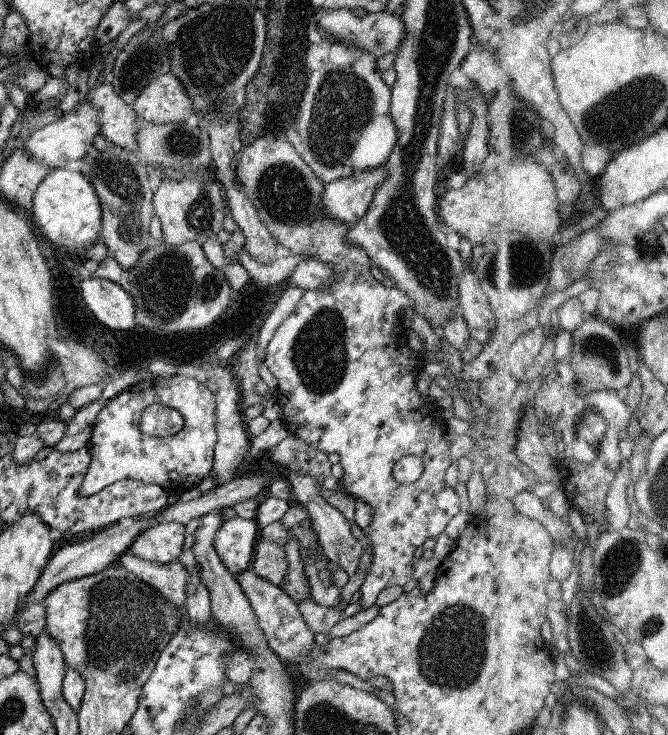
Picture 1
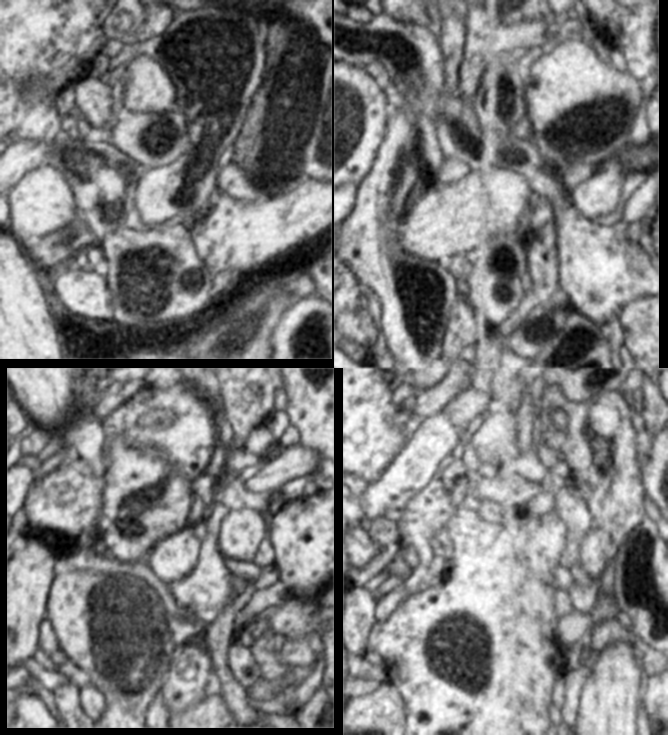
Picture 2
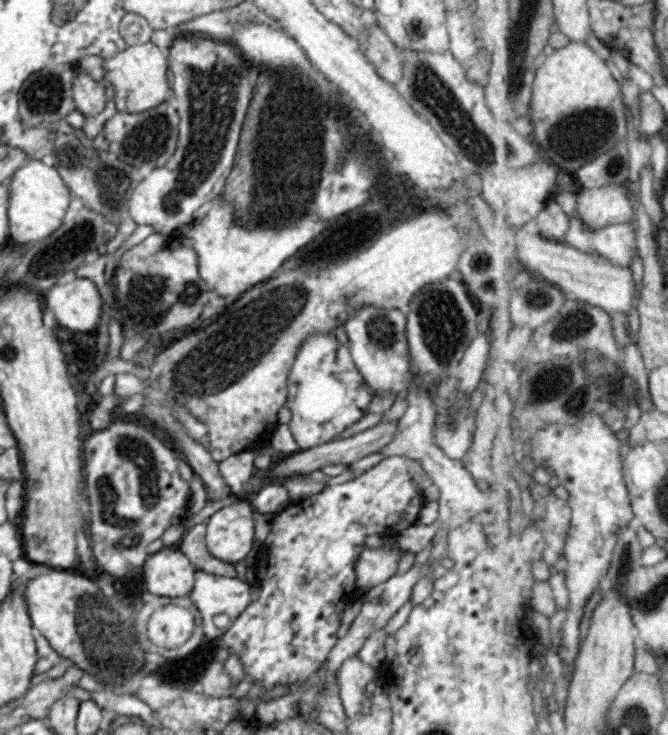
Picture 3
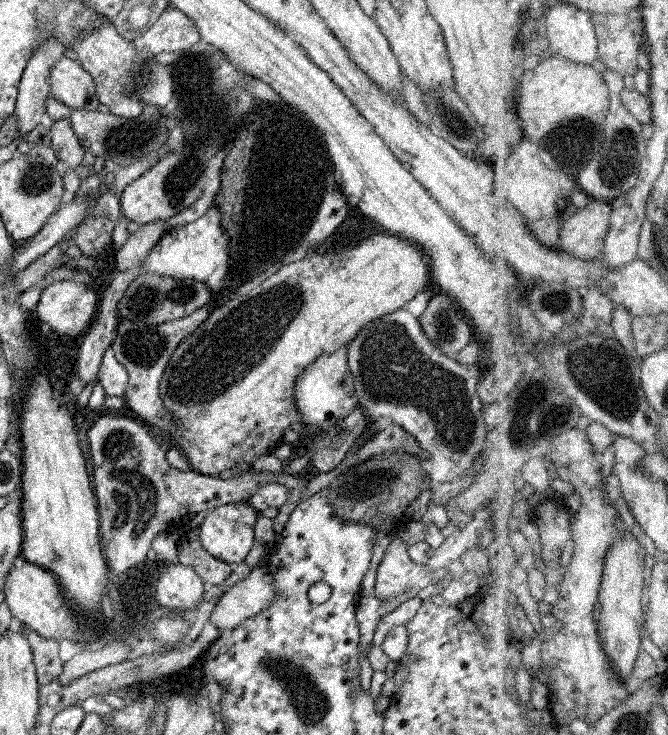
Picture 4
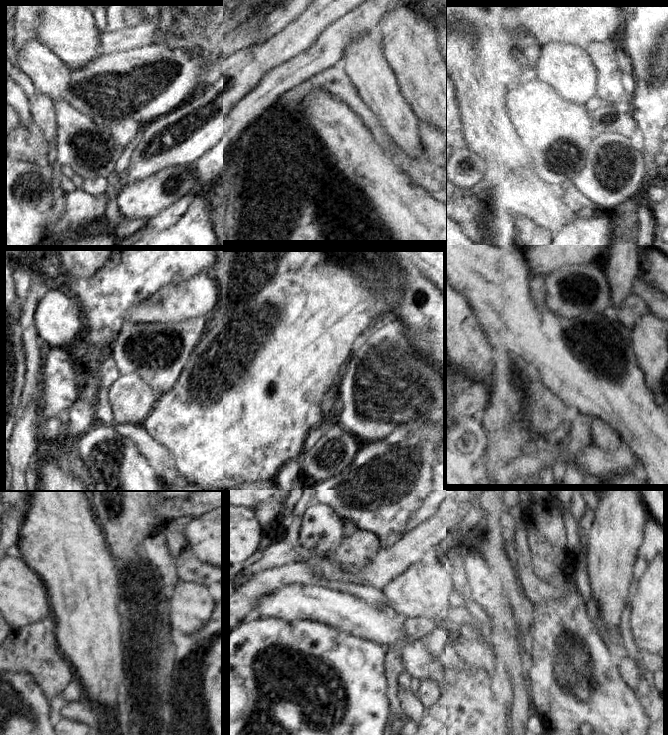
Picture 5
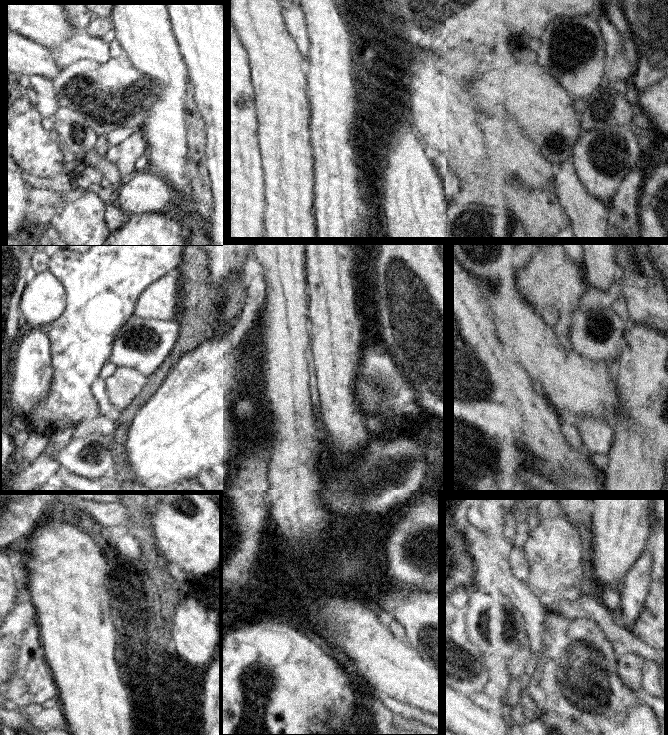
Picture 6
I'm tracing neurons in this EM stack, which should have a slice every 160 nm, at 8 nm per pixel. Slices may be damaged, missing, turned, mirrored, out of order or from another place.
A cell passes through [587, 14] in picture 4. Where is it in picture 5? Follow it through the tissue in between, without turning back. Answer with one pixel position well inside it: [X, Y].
[572, 69]

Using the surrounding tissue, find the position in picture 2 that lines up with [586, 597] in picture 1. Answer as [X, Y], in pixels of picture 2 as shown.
[604, 597]

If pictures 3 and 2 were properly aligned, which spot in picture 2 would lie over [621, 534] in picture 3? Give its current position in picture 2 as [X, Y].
[636, 528]

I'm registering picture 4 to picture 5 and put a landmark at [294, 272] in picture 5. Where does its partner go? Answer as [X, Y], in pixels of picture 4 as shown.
[290, 280]

